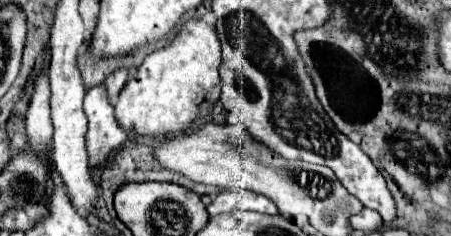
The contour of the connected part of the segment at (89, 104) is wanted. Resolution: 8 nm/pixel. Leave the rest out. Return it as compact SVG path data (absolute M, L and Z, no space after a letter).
M105 83L95 85L85 93L83 107L89 119L89 131L87 131L89 165L95 167L105 163L125 143L127 135L113 117L113 105L107 97Z

